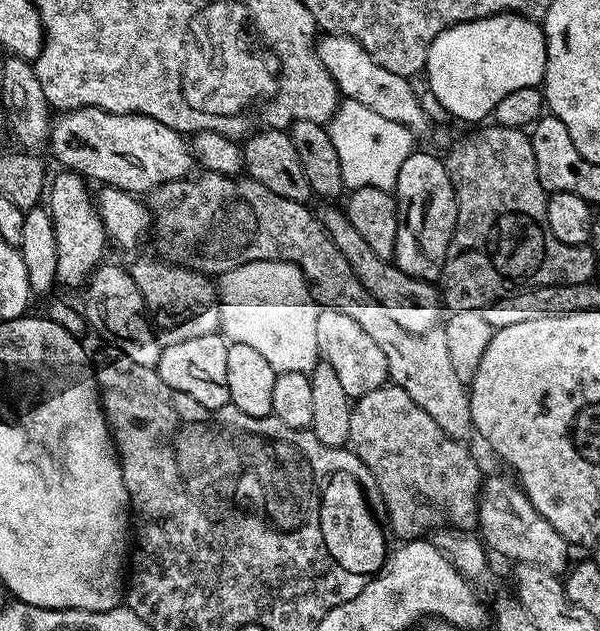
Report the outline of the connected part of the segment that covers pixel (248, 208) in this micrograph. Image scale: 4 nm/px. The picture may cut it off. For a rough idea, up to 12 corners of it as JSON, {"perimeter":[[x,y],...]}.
{"perimeter":[[245,175],[151,189],[177,264],[294,264],[319,306],[384,351],[389,380],[452,439],[474,433],[437,332],[409,333],[321,220]]}

